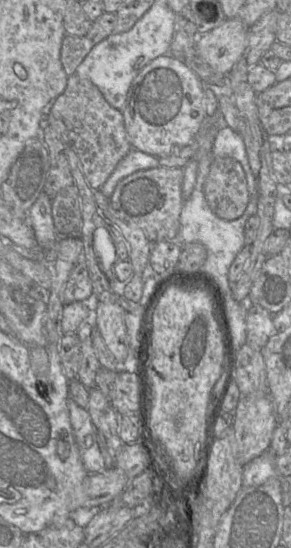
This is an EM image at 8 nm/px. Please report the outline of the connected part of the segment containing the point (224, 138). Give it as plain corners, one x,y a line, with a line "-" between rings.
227,125
219,129
213,143
212,154
214,158
231,157
237,160
245,172
250,198
251,194
257,194
255,177
249,165
245,143
238,131

